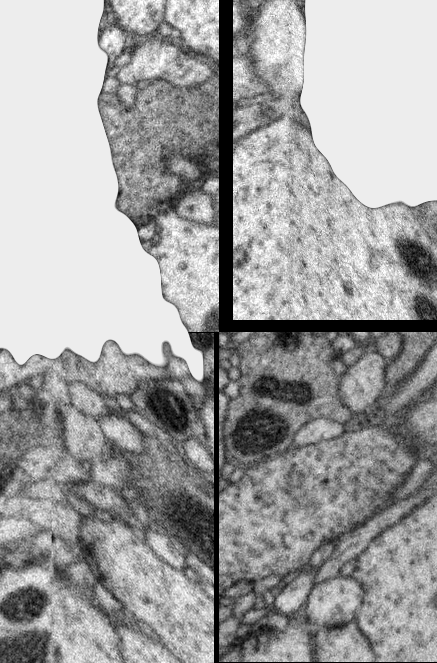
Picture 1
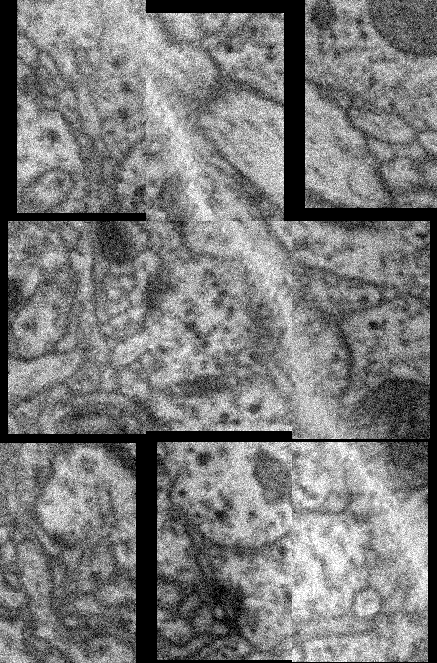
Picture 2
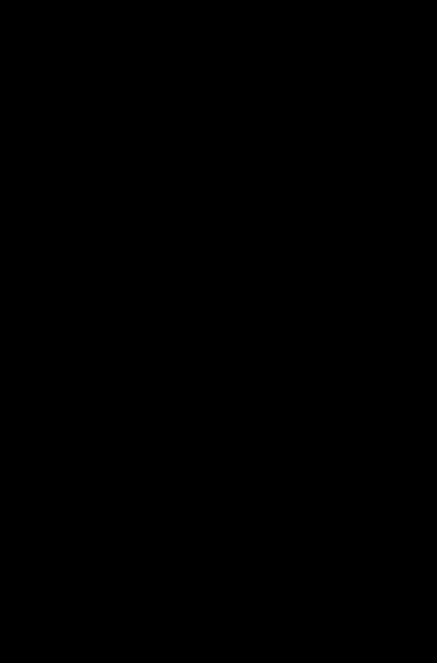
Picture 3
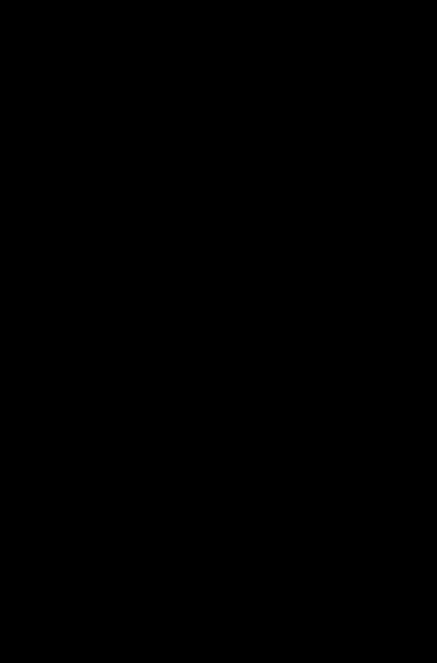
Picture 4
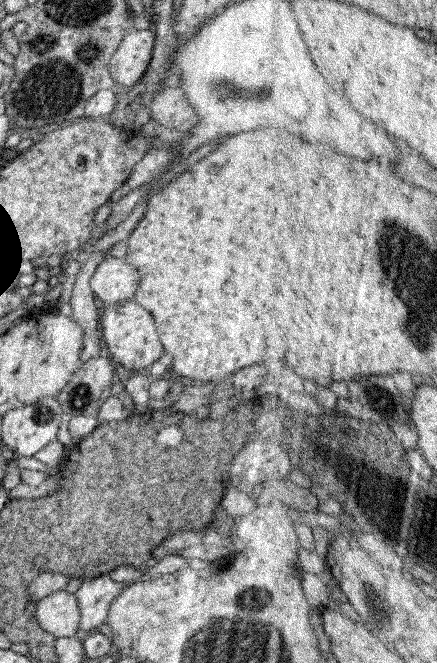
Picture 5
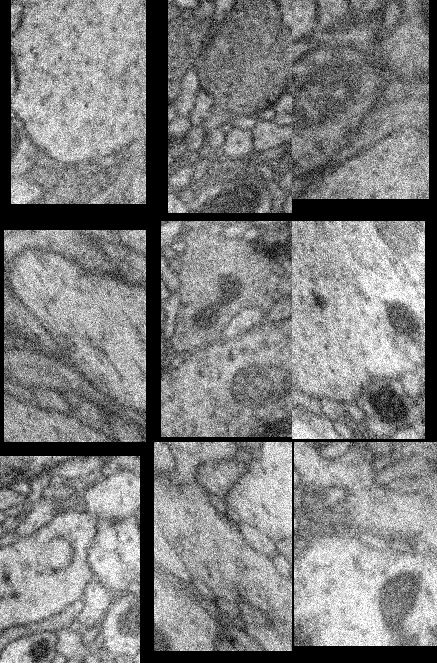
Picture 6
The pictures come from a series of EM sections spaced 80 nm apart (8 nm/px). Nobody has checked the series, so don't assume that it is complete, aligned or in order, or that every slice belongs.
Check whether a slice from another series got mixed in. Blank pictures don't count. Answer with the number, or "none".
2

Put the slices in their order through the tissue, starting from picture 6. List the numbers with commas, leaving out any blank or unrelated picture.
6, 1, 5

